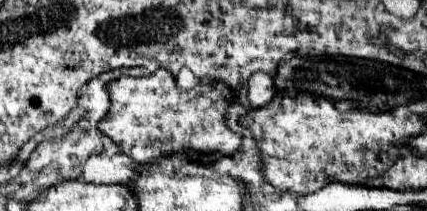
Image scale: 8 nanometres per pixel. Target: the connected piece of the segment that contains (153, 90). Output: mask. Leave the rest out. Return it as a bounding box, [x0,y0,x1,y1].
[98,67,242,163]

